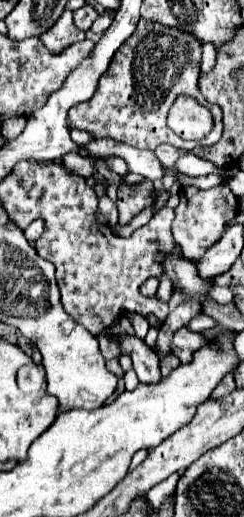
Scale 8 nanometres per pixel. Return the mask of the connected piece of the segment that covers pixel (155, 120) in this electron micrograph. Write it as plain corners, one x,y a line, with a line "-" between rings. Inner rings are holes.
140,20
134,34
120,46
110,62
110,68
98,82
98,90
88,104
78,104
68,112
68,126
86,130
94,138
114,138
134,148
154,150
158,144
176,144
182,150
194,150
196,146
216,144
222,136
222,112
216,104
206,102
198,92
202,42
192,32
168,28
158,22
-
178,96
190,96
202,106
210,108
214,126
212,132
198,140
182,140
168,124
166,116

